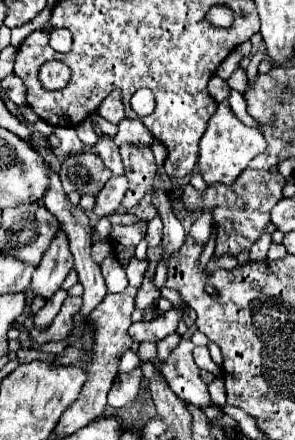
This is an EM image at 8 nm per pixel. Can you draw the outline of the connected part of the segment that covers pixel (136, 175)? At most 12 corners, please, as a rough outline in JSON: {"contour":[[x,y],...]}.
{"contour":[[121,145],[129,187],[123,207],[135,207],[153,189],[151,147]]}

